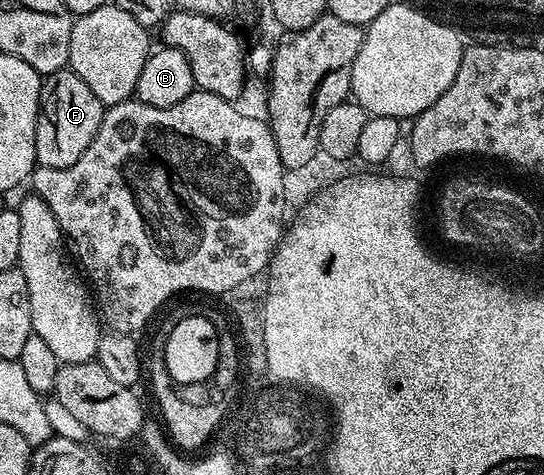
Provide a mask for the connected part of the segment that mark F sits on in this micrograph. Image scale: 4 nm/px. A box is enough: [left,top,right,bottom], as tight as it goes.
[35,67,106,169]

